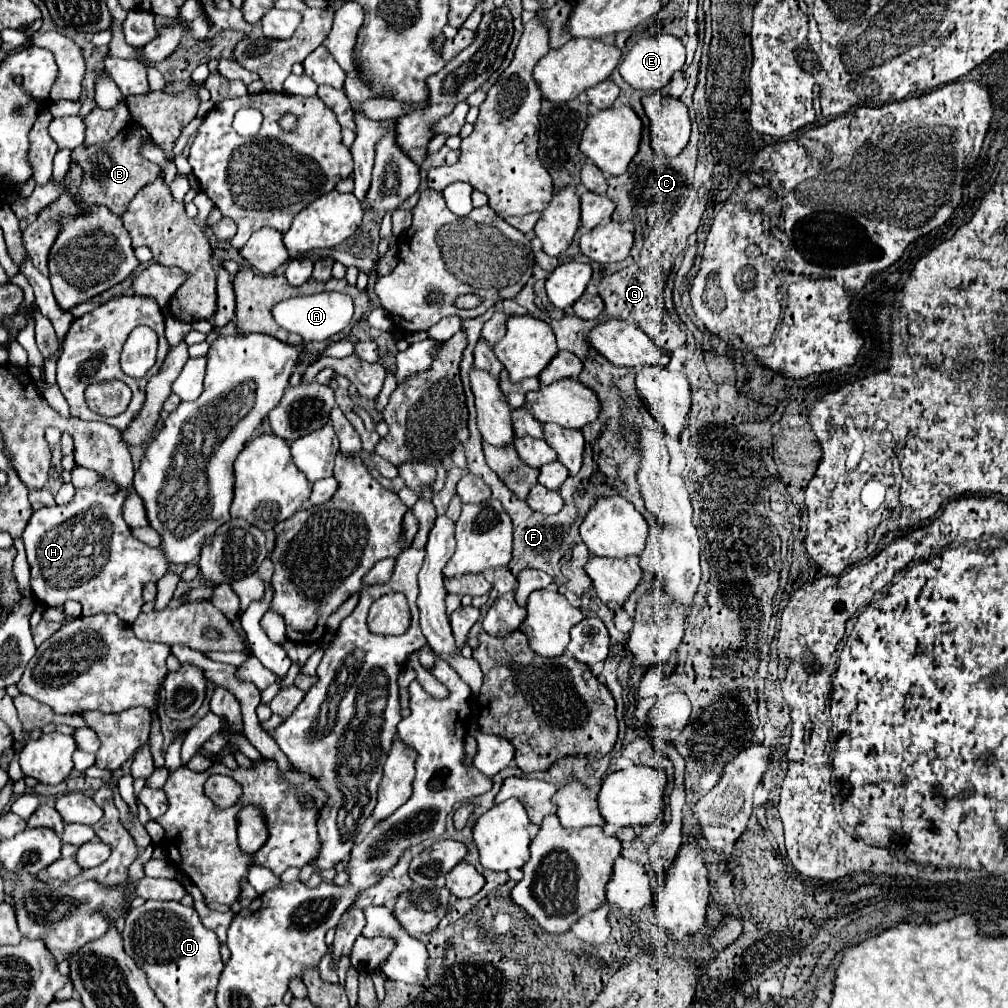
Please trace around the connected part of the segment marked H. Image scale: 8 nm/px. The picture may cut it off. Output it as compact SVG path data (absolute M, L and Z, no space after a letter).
M99 478L93 488L79 488L75 496L65 506L41 508L33 512L25 532L25 552L31 566L31 588L33 594L47 606L63 606L67 600L77 600L83 606L83 616L93 616L99 612L117 614L127 624L141 614L143 596L141 590L147 582L157 582L165 576L169 562L161 548L151 548L131 534L131 528L123 520L123 502L133 492L133 486L121 488L109 478Z

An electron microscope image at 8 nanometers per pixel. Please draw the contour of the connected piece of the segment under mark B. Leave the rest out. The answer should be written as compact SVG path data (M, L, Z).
M127 126L125 130L119 132L117 138L113 138L107 144L97 144L97 146L91 146L91 148L79 146L79 148L73 150L71 158L75 158L85 170L85 178L83 178L81 188L79 188L79 194L81 194L81 200L85 204L85 208L95 202L95 204L107 206L111 212L121 216L125 212L127 204L133 200L133 196L145 184L149 184L157 178L157 174L159 174L157 164L147 162L147 160L139 158L139 154L137 154L141 134L145 134L143 128Z

